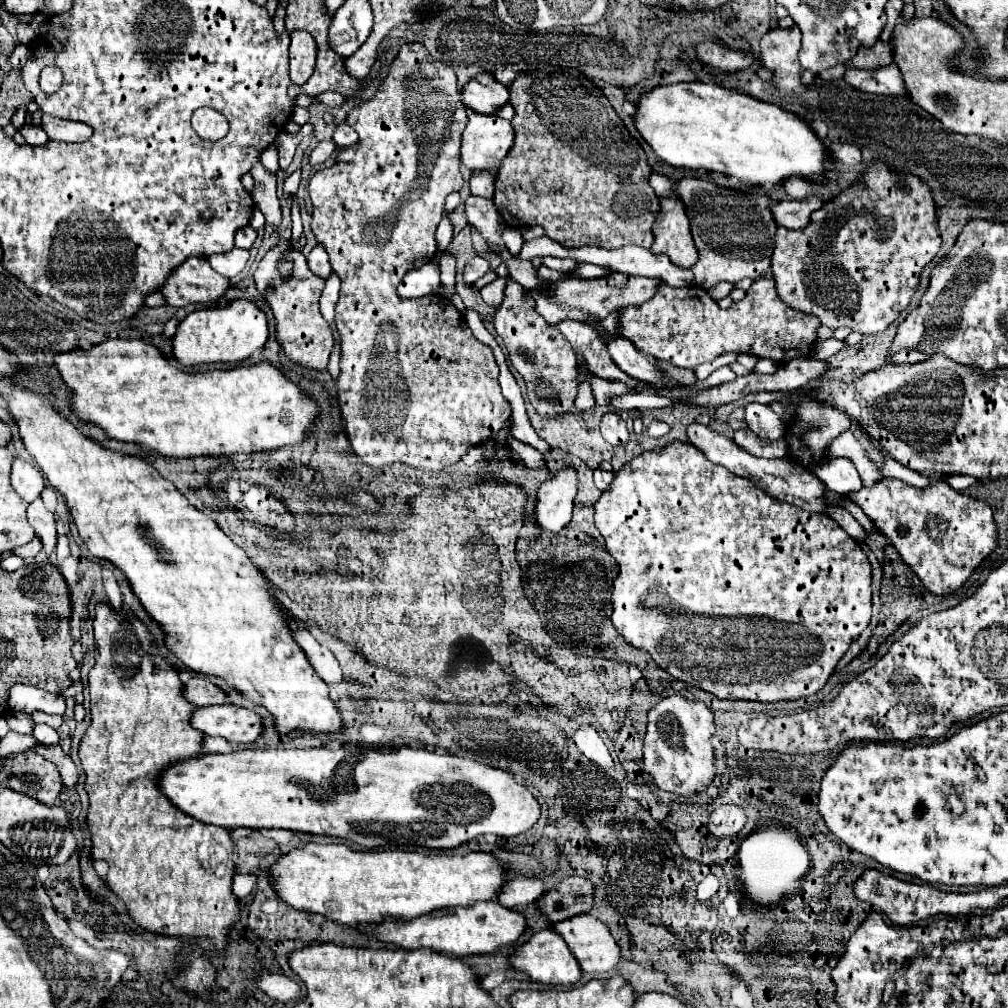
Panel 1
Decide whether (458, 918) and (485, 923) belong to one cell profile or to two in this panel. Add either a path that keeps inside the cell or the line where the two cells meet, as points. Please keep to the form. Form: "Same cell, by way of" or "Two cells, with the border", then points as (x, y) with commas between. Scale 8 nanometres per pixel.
Same cell, by way of (474, 926)

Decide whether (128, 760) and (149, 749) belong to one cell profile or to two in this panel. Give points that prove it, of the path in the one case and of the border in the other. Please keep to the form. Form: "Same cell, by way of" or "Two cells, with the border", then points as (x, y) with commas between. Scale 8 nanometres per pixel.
Same cell, by way of (148, 745)

